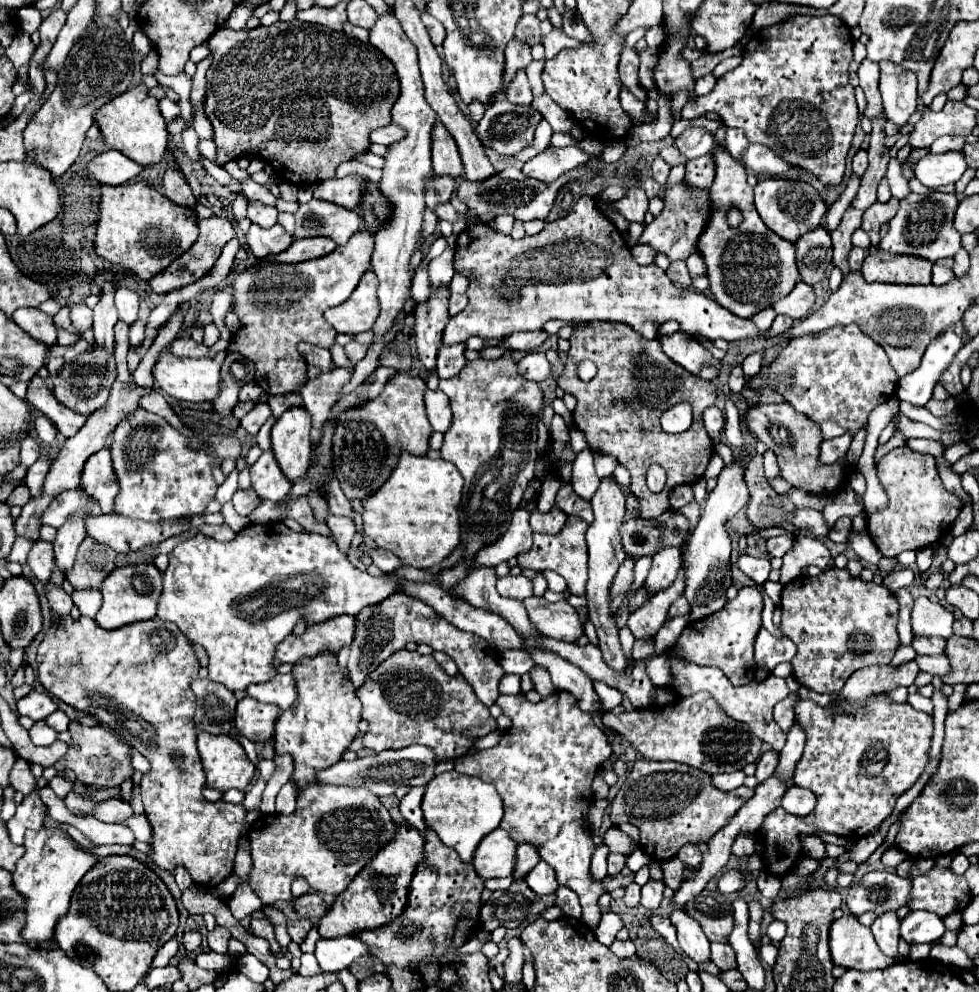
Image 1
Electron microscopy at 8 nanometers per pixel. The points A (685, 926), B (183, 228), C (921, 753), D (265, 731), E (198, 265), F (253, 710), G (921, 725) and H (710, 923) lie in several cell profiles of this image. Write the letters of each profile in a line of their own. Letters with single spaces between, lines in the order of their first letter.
A
B
C G
D F
E
H

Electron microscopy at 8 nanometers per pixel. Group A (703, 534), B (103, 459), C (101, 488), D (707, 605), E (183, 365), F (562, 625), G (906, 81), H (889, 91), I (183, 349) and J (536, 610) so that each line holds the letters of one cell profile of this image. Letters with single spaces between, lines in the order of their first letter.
A D
B C
E
F J
G H
I

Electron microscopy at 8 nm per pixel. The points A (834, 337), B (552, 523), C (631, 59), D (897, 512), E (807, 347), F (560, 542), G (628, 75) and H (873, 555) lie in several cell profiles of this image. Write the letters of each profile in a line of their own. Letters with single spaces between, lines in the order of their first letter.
A E
B
C G
D
F
H

